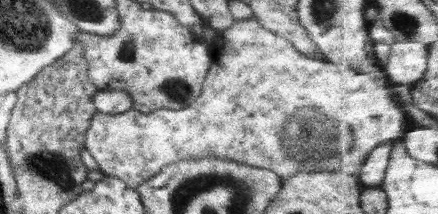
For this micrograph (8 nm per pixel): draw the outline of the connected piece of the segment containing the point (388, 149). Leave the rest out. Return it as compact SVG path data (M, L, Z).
M396 141L381 144L364 164L359 176L366 189L382 187L385 177L387 177L387 171L389 171L389 165L391 165L395 145Z

